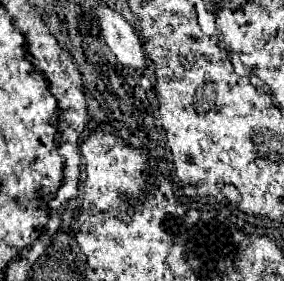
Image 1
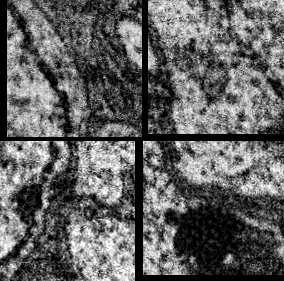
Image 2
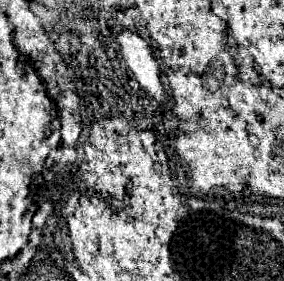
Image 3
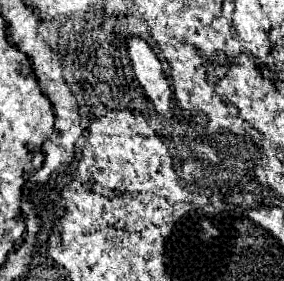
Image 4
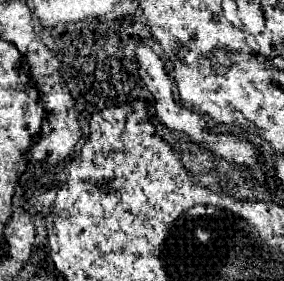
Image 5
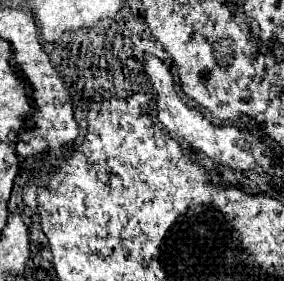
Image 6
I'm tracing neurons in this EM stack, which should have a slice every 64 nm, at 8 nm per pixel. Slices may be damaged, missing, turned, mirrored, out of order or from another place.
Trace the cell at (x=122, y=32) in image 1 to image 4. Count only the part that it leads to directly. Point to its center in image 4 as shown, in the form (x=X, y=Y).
(x=147, y=67)

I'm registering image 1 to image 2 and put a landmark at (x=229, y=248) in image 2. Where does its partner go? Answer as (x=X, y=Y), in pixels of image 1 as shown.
(x=228, y=255)

